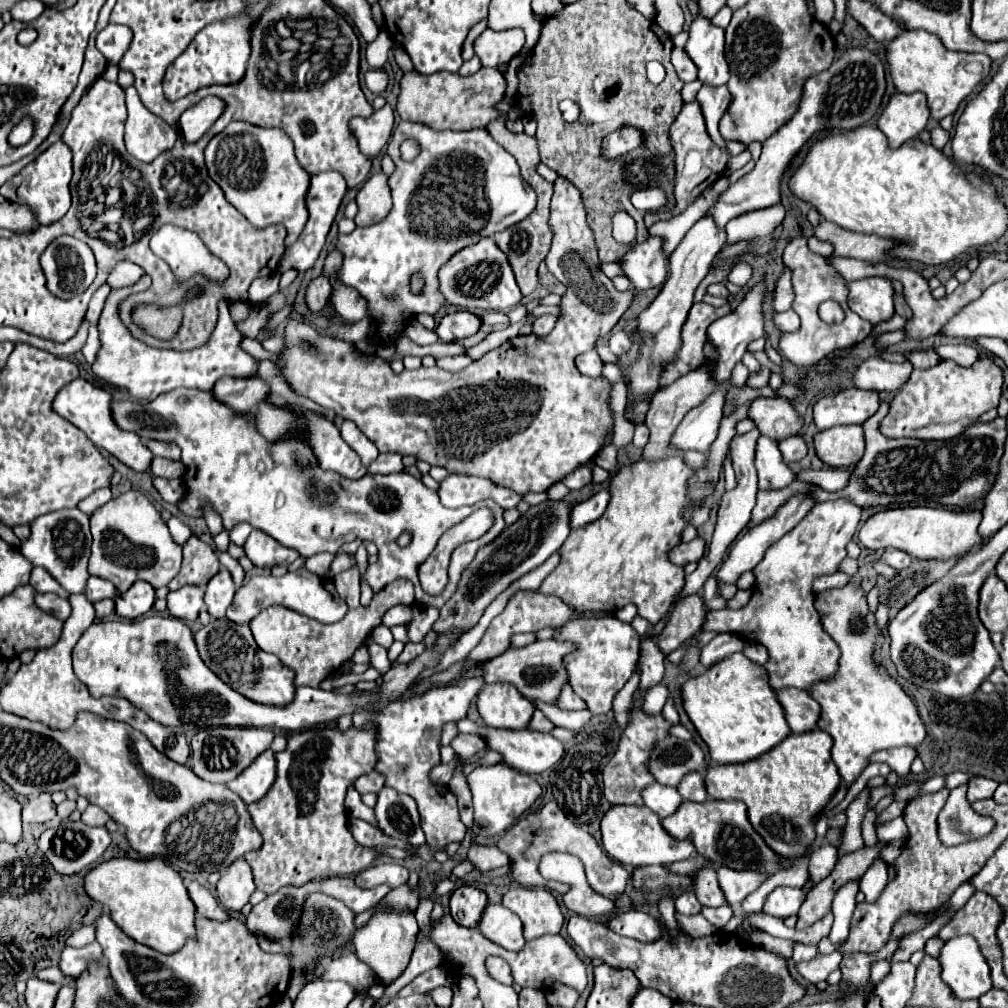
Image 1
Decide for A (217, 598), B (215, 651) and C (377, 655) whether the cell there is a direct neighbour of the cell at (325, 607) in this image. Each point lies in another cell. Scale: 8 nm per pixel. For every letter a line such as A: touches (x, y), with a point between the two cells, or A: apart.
A: touches (231, 603)
B: touches (235, 622)
C: apart

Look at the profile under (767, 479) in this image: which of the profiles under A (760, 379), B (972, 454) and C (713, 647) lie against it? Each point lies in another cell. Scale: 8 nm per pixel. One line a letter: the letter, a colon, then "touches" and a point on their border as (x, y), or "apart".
A: apart
B: touches (778, 488)
C: apart

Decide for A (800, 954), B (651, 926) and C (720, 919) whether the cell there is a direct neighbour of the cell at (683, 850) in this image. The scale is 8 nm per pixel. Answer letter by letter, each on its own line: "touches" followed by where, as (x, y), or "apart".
A: apart
B: apart
C: apart

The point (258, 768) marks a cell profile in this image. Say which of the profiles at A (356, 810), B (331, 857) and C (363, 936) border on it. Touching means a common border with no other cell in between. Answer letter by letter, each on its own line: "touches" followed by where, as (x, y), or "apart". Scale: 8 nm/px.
A: apart
B: touches (271, 785)
C: apart

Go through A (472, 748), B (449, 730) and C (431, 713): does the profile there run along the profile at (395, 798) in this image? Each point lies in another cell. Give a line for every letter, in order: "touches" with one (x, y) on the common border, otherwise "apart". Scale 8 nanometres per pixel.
A: apart
B: apart
C: touches (416, 807)

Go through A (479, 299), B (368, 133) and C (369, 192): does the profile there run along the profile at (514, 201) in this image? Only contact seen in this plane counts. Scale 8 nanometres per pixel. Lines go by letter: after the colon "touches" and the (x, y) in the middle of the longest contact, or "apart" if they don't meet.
A: touches (449, 259)
B: touches (390, 136)
C: touches (387, 213)

